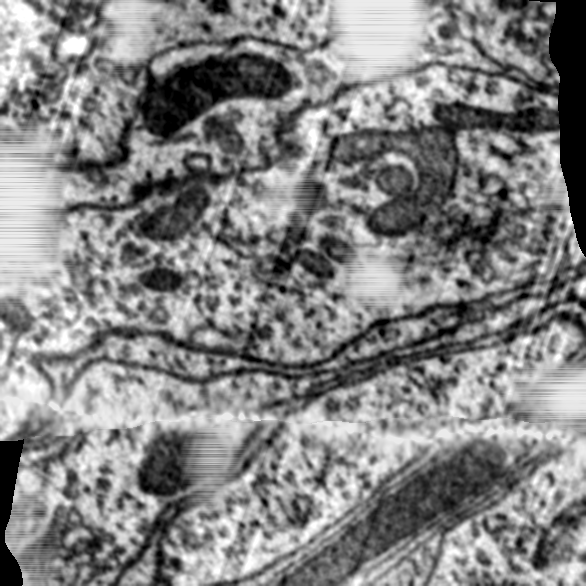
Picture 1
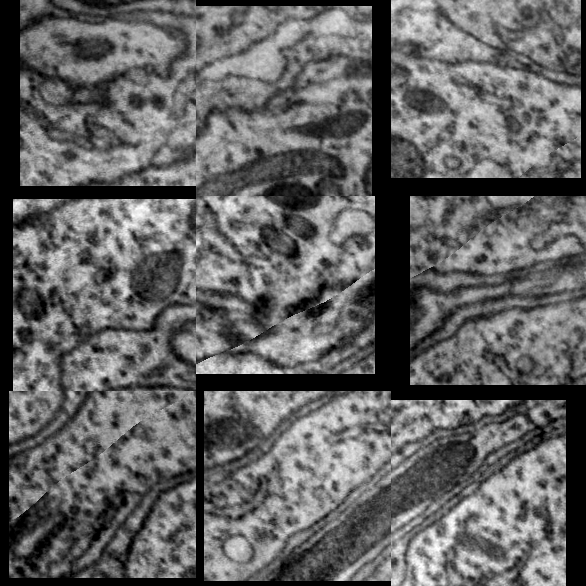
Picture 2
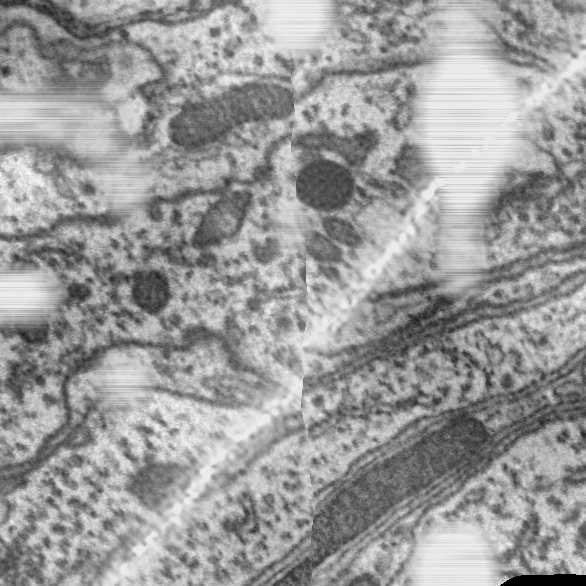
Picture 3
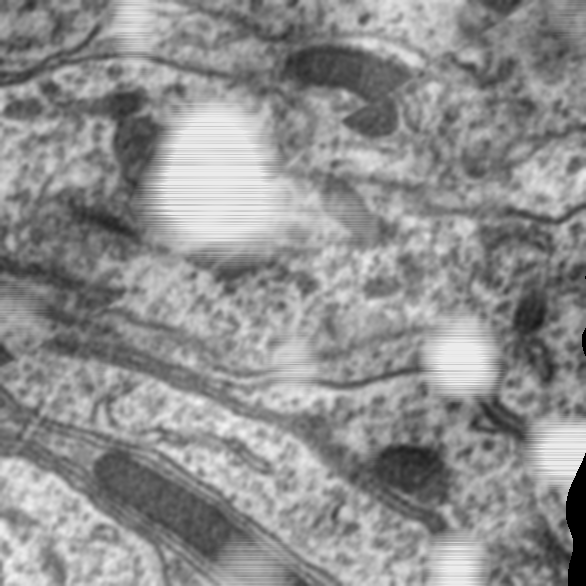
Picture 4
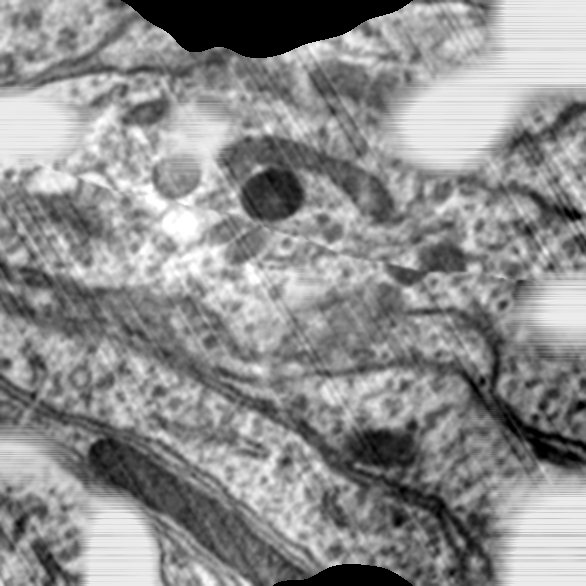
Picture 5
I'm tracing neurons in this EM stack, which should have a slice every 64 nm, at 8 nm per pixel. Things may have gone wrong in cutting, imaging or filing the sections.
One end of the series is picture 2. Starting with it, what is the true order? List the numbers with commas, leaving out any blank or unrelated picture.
2, 5, 3, 4, 1

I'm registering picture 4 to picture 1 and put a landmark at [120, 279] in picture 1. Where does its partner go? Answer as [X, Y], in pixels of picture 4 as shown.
[422, 287]

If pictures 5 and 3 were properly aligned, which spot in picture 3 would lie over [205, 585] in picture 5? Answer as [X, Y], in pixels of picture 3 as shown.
[371, 563]

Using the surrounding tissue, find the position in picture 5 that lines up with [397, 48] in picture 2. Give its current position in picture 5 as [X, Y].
[181, 58]

